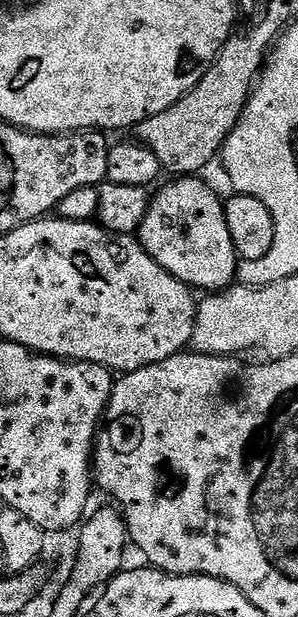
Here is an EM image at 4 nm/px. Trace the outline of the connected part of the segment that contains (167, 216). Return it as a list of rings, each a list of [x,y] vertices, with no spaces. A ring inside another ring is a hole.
[[[179,177],[174,181],[167,181],[163,188],[151,196],[151,208],[139,225],[137,238],[139,244],[173,277],[180,279],[192,289],[200,287],[203,293],[216,293],[229,288],[236,282],[239,264],[241,262],[235,254],[233,237],[229,237],[229,225],[225,225],[224,200],[215,196],[215,191],[207,183],[202,183],[199,177]]]

